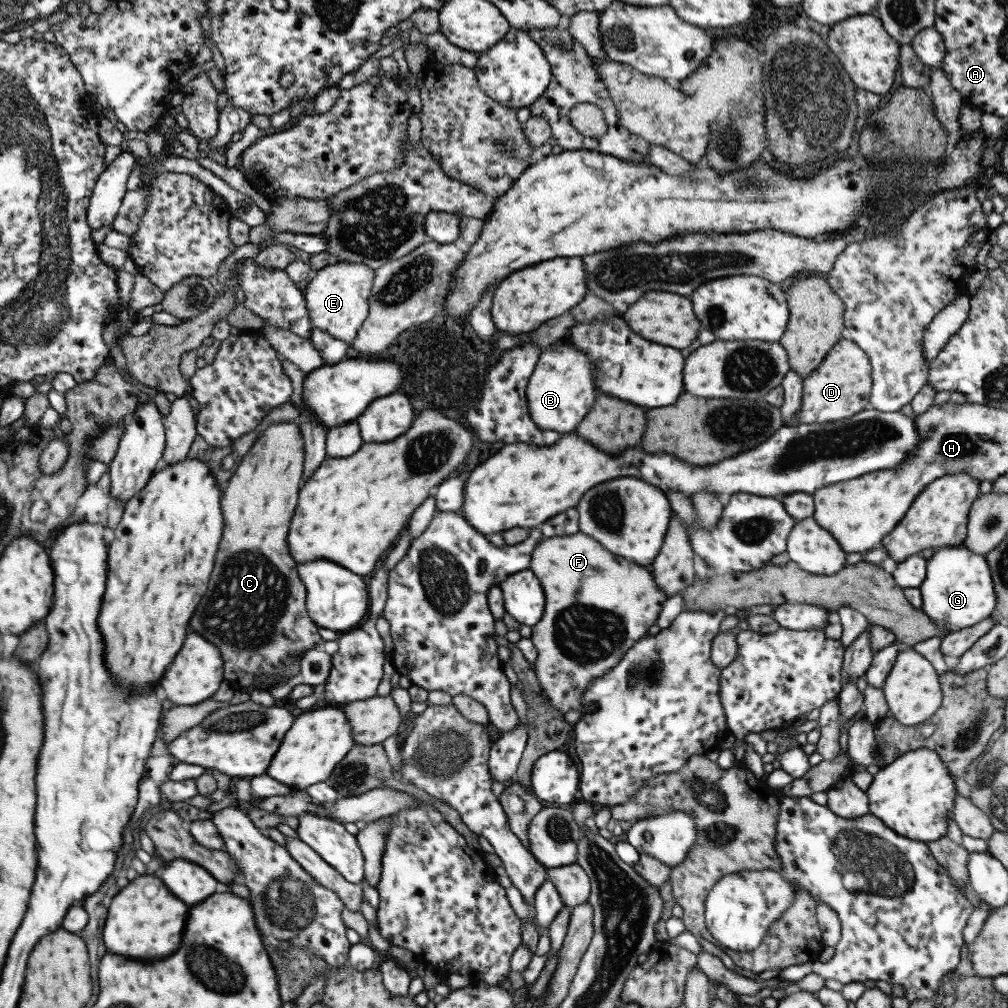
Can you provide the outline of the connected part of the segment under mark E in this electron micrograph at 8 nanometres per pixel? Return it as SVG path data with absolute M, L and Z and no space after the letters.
M337 262L317 270L303 292L311 326L350 344L368 313L373 272L369 266L359 262Z

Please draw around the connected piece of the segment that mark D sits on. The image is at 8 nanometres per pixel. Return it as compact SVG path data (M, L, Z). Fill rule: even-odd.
M846 337L840 339L824 356L821 364L803 380L802 405L797 424L833 422L871 408L871 385L871 369L867 355Z

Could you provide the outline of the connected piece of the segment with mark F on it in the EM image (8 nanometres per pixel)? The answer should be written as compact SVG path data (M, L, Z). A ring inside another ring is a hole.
M579 531L542 538L531 553L528 569L539 579L544 594L542 615L531 627L529 638L537 653L532 669L541 695L561 714L571 710L579 712L579 699L585 687L613 668L627 648L648 634L647 628L655 624L666 596L653 580L649 567L609 554L601 544Z

